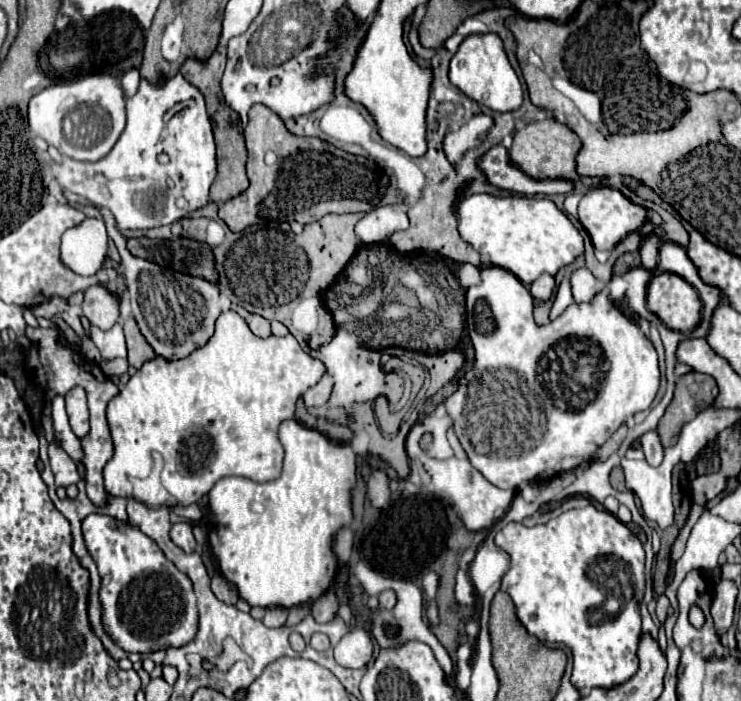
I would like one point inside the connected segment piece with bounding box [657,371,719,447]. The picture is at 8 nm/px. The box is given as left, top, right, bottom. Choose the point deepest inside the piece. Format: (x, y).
(700, 391)

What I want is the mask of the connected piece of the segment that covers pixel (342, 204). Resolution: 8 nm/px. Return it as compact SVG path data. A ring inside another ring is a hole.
M253 105L245 127L249 189L219 207L219 217L233 233L265 221L313 223L329 213L367 213L383 199L389 177L373 161L333 147L317 137L297 137L265 105Z

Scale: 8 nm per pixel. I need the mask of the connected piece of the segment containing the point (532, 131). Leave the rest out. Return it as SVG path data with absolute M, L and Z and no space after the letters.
M543 119L537 123L531 123L529 127L515 131L513 145L509 149L509 161L519 167L523 173L527 173L531 179L563 179L563 181L577 181L579 175L575 171L575 155L579 151L581 143L579 137L565 125Z

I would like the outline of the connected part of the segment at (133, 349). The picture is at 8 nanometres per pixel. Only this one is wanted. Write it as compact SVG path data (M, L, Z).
M127 319L123 323L125 339L127 339L127 351L129 351L129 365L139 369L143 363L155 359L155 351L149 347L145 337L139 333L139 327L135 319Z

